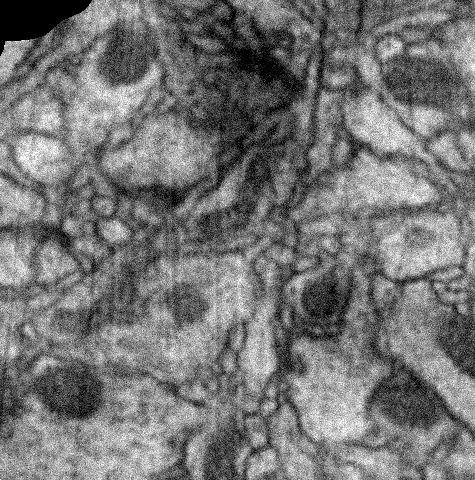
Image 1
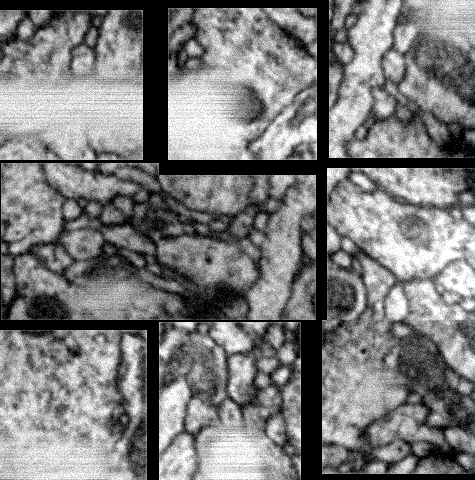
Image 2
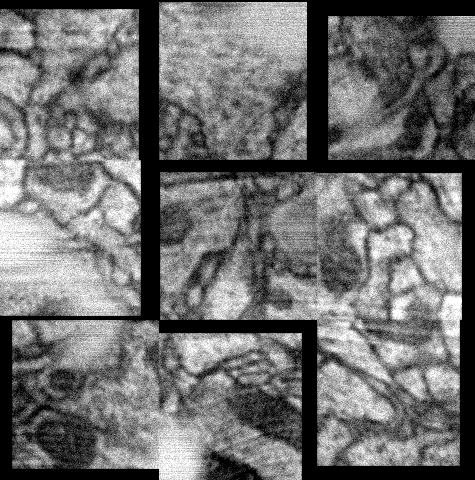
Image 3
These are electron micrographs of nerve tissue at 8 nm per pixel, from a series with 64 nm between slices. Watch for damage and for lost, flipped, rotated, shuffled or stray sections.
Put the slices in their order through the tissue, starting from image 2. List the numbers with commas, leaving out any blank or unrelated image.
2, 1, 3

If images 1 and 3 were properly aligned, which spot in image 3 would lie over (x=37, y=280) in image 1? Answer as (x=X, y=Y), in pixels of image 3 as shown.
(x=40, y=343)

